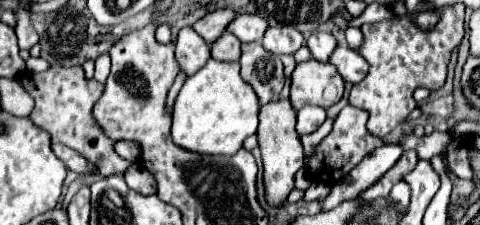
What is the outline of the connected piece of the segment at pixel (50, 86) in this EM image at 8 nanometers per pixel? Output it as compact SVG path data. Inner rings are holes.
M51 66L47 72L31 74L23 72L19 78L19 84L29 92L29 96L35 100L35 108L29 114L29 118L47 130L53 138L53 142L61 142L77 152L81 152L87 160L95 162L99 168L99 176L111 176L111 174L125 174L127 168L131 168L131 160L125 160L115 154L113 140L109 140L97 122L91 116L93 104L99 100L103 92L103 84L97 80L85 80L81 66Z

